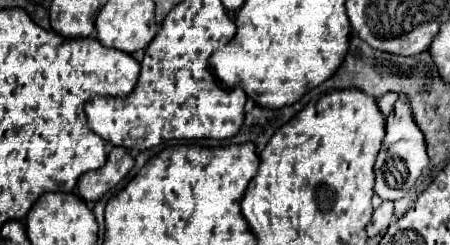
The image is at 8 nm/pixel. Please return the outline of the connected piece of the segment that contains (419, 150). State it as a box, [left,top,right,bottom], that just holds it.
[374,96,428,202]

